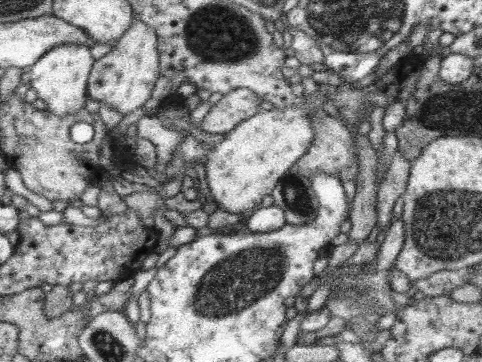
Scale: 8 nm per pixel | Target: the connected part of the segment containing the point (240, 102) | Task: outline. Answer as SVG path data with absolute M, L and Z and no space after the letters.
M235 89L213 105L200 123L203 131L211 134L229 133L237 124L263 111L262 99L249 89Z

